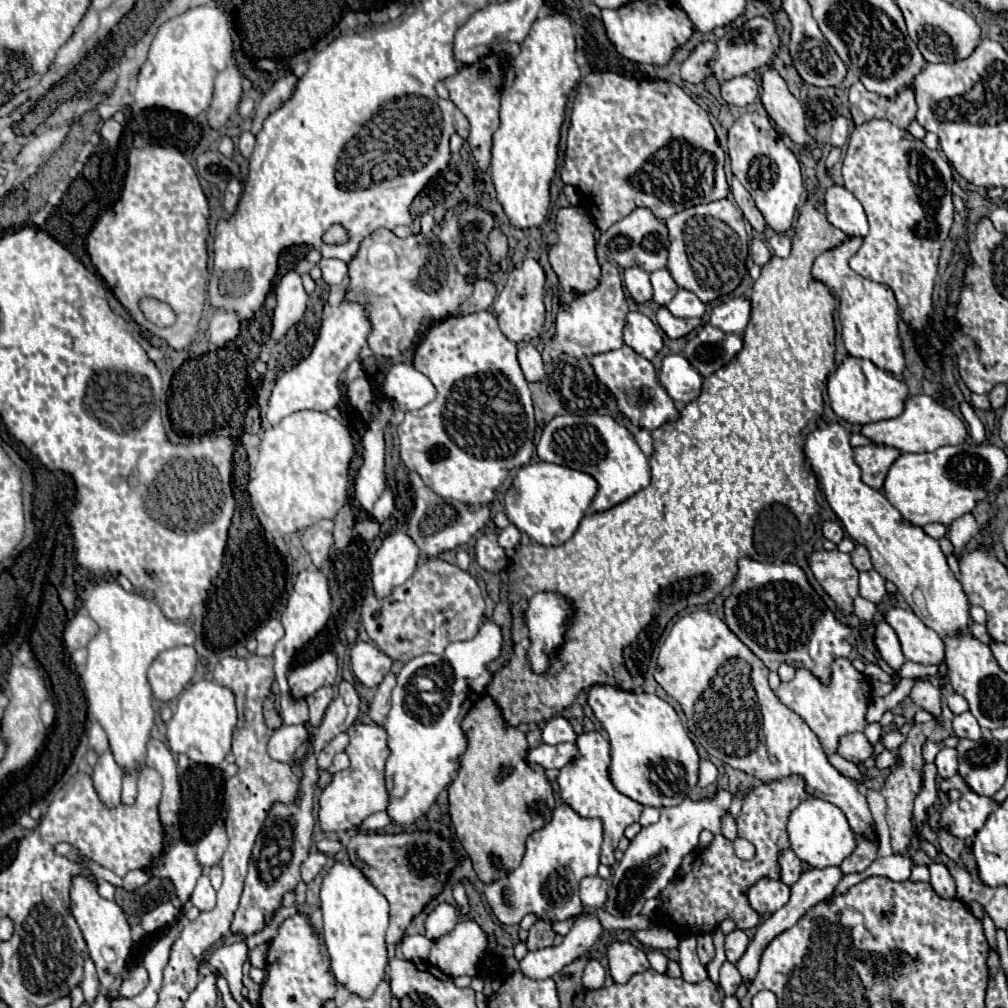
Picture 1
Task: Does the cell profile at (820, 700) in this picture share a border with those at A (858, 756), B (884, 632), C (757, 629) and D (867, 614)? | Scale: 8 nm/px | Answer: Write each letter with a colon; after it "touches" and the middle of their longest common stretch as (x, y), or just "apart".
A: touches (843, 736)
B: apart
C: touches (830, 675)
D: apart

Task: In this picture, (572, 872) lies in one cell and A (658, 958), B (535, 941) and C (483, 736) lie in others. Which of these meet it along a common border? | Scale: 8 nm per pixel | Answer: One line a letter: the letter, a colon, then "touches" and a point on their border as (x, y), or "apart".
A: apart
B: touches (546, 920)
C: touches (524, 851)

